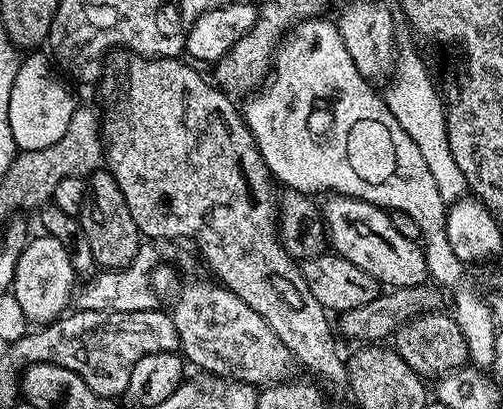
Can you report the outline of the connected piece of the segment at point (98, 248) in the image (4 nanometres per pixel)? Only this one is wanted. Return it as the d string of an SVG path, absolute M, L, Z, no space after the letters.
M99 168L89 175L88 205L80 215L80 223L81 232L85 234L99 267L118 270L137 256L140 235L136 220L132 220L132 212L128 212L128 204L124 204L124 192L120 192L120 184L116 184L109 169Z

